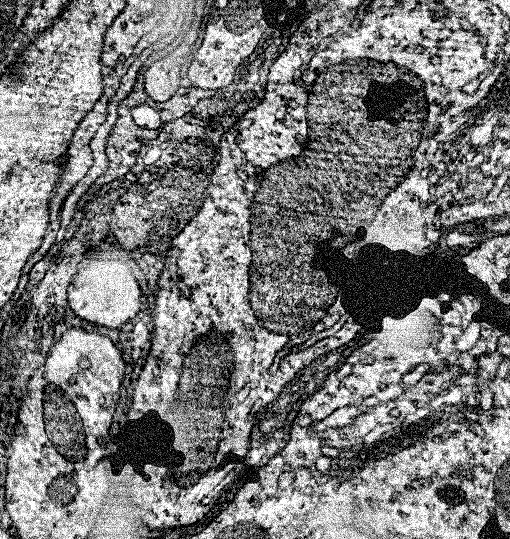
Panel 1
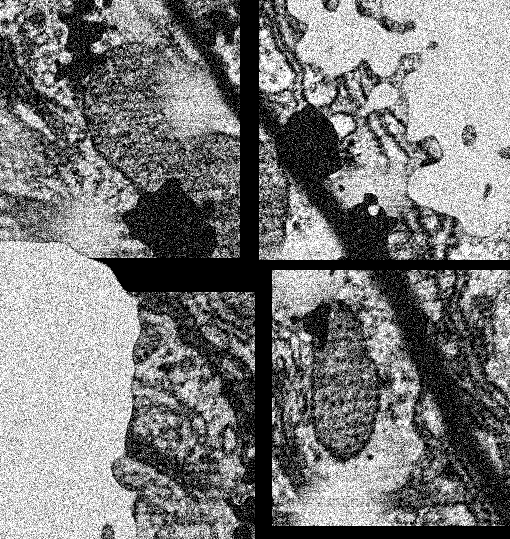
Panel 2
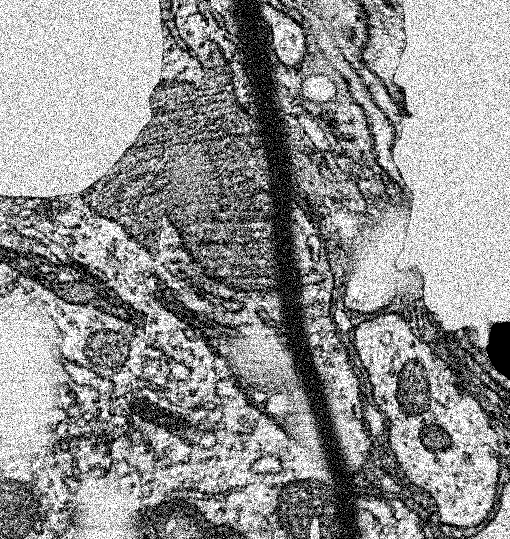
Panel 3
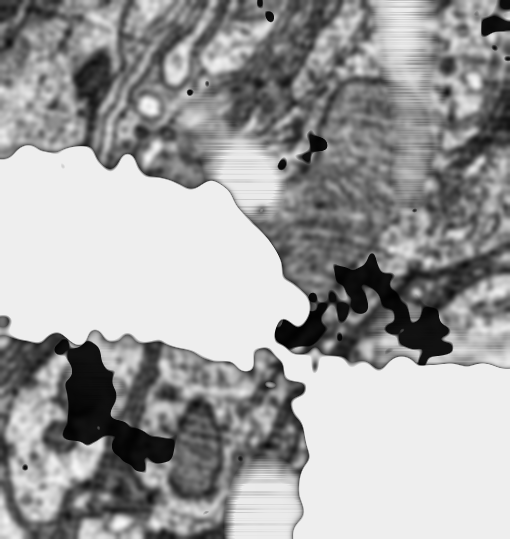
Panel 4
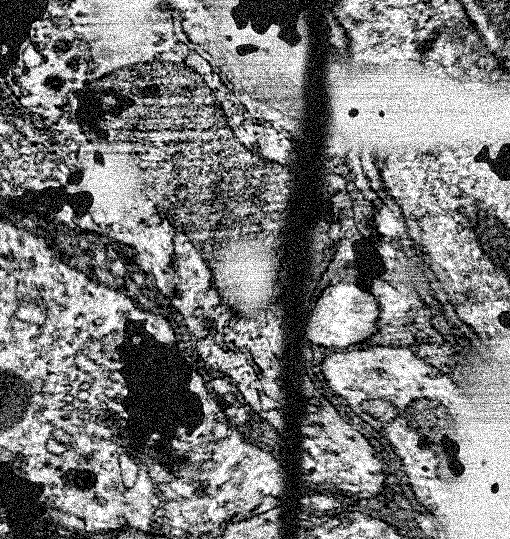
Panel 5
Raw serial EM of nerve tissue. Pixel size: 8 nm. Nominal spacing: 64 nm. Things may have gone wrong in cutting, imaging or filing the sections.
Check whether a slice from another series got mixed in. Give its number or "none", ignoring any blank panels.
none

